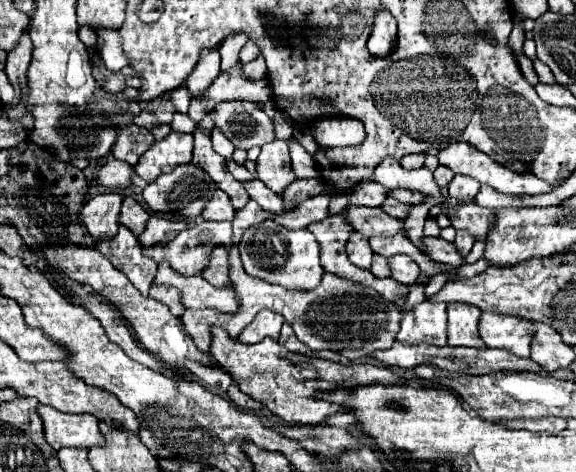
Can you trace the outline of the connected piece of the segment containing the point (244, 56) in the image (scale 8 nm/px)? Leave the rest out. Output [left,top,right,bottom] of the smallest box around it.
[240,40,260,63]

